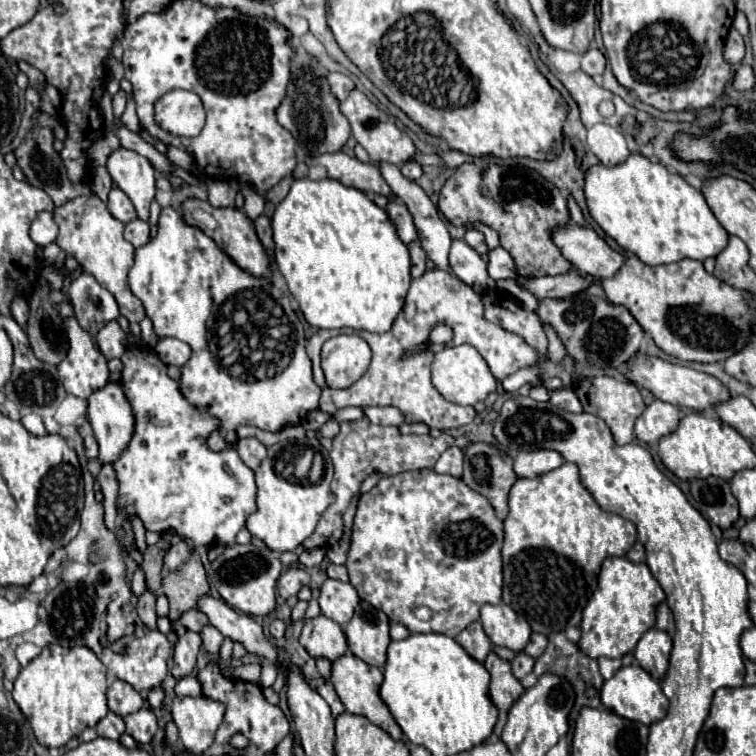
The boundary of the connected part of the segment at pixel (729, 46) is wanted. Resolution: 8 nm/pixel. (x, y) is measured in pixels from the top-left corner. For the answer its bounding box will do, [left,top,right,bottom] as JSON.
[725,29,745,65]

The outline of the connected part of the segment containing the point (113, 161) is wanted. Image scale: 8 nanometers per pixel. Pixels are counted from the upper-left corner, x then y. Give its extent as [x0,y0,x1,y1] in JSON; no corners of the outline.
[107,147,155,221]

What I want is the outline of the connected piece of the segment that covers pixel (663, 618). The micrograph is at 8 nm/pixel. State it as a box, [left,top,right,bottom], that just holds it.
[655,603,675,635]

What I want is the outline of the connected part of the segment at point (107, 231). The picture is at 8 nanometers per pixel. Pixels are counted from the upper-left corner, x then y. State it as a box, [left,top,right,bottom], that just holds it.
[53,195,145,323]

